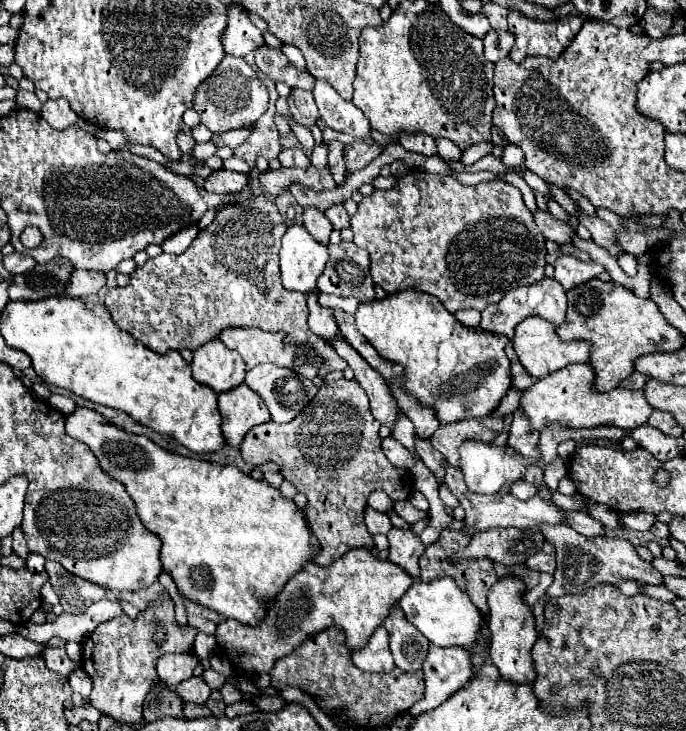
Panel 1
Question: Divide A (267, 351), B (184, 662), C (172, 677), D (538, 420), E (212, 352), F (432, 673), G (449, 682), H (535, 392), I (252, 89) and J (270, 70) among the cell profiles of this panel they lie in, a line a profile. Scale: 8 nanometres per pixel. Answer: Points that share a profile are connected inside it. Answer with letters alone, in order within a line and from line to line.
A
B C
D H
E
F G
I
J

